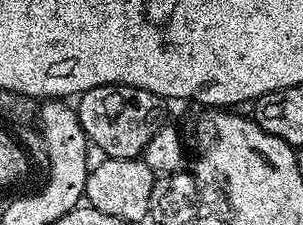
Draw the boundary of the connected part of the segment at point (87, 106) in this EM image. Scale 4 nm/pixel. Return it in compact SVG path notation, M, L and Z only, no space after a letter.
M99 86L79 95L74 109L89 143L110 158L140 158L146 144L165 125L165 99L133 86Z

